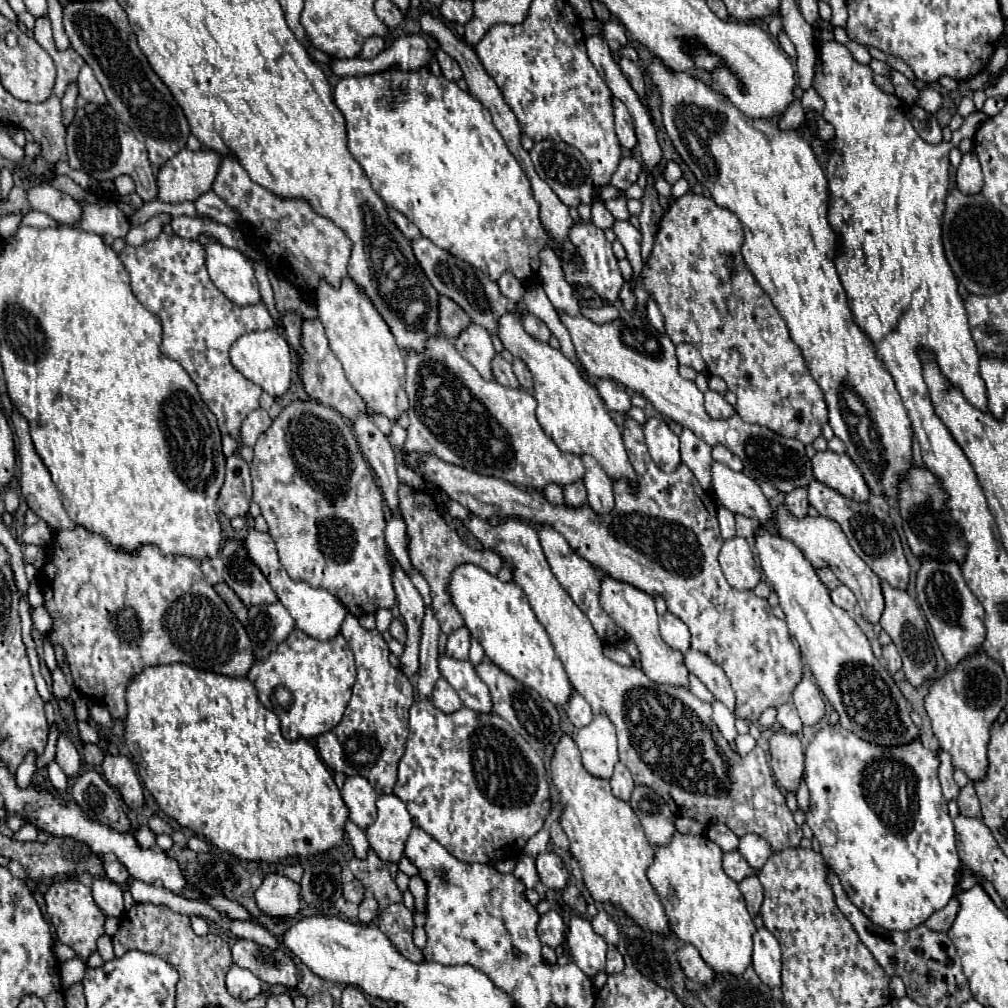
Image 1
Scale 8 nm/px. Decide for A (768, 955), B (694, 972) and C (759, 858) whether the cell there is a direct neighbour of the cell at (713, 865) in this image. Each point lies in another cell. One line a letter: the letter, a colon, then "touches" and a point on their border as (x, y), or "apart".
A: touches (752, 948)
B: touches (700, 955)
C: apart

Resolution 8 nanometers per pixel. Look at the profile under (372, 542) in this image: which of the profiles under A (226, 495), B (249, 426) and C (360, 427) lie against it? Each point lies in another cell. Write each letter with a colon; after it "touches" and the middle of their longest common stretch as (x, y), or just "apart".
A: touches (250, 481)
B: touches (261, 433)
C: touches (371, 468)

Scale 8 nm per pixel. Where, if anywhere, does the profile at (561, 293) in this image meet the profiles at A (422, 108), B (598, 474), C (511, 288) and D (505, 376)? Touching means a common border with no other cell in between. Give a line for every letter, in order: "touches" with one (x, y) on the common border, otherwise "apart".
A: touches (539, 259)
B: apart
C: apart
D: apart

